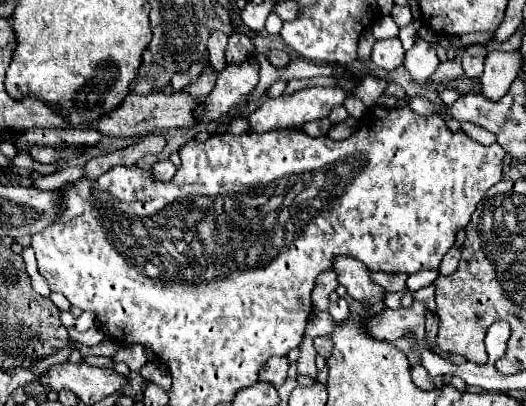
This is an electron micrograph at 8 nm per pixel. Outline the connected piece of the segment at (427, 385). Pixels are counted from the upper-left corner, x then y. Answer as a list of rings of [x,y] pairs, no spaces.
[[[413,365],[411,377],[413,377],[413,383],[415,383],[417,387],[421,387],[421,389],[435,389],[435,387],[439,387],[439,385],[447,385],[447,381],[445,381],[443,377],[431,377],[431,375],[425,371],[425,367],[421,367],[421,365]]]

